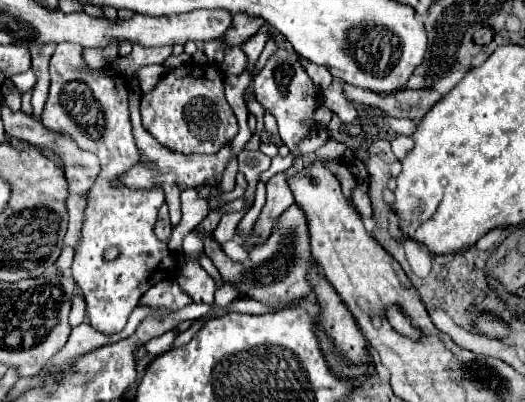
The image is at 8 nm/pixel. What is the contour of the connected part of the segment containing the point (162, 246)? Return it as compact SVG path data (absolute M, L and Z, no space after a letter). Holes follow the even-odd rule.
M57 44L51 56L51 88L41 122L47 130L69 136L81 150L93 152L101 160L101 172L87 196L81 238L71 270L85 296L89 324L101 334L117 334L125 328L139 298L157 282L161 264L171 256L167 244L157 240L153 232L157 212L165 202L163 188L131 190L119 182L129 168L141 162L141 150L135 144L129 118L127 78L117 76L113 70L99 72L89 68L79 44ZM107 248L119 248L119 256L113 262L103 258Z

